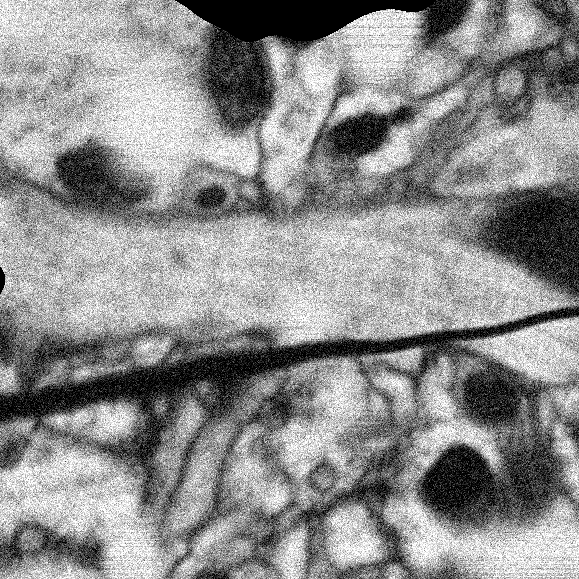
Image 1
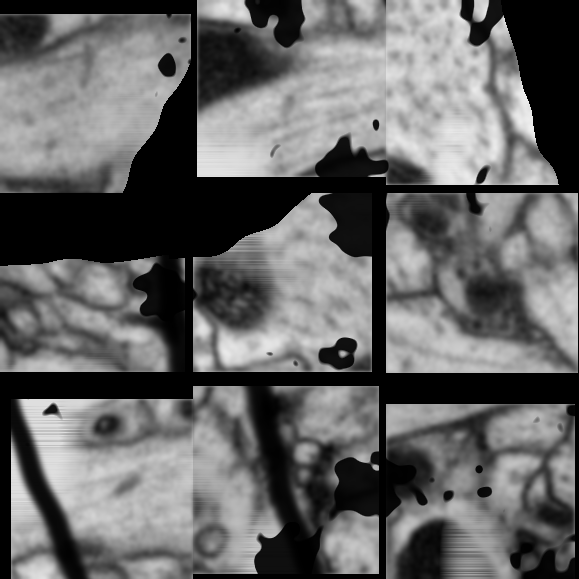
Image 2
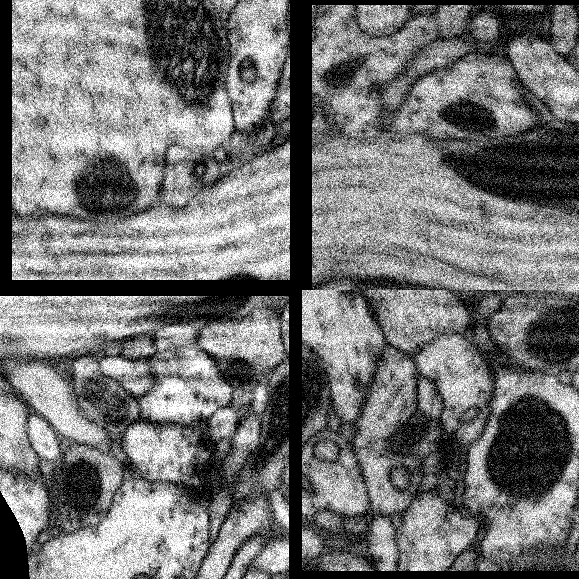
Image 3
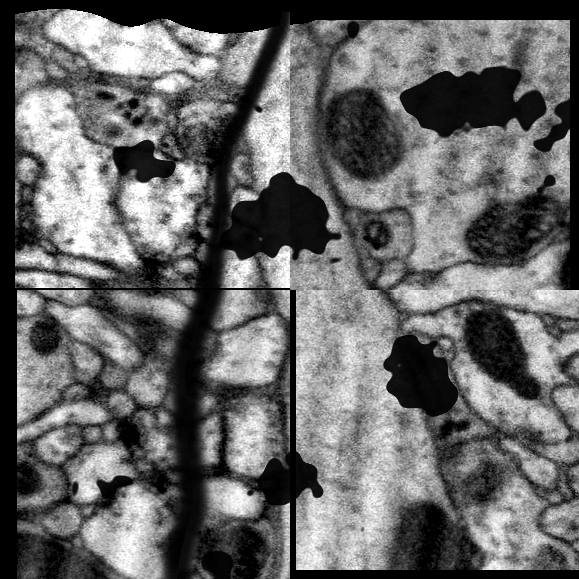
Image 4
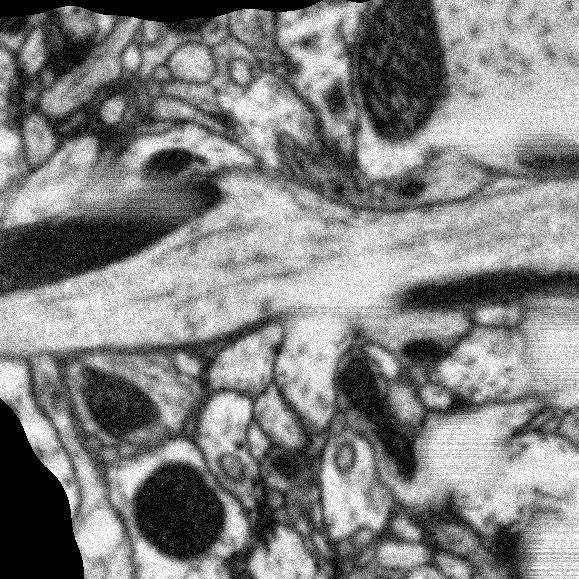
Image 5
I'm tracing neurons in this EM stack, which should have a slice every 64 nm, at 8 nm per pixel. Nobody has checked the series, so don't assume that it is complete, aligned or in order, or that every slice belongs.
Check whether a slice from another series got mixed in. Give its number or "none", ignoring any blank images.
none

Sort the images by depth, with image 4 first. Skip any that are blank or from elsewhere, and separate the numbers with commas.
4, 1, 2, 3, 5

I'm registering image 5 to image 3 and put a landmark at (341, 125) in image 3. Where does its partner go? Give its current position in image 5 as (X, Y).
(271, 162)

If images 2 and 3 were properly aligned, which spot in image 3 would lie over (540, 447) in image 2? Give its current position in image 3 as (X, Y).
(411, 341)

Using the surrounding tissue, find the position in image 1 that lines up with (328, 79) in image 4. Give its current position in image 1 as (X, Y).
(43, 188)

